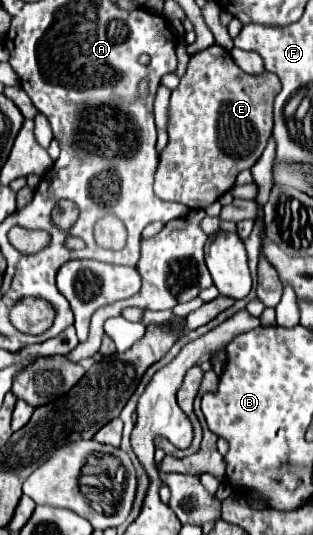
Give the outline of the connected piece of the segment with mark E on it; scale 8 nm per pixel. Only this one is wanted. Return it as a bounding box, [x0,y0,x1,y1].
[154,45,280,209]

